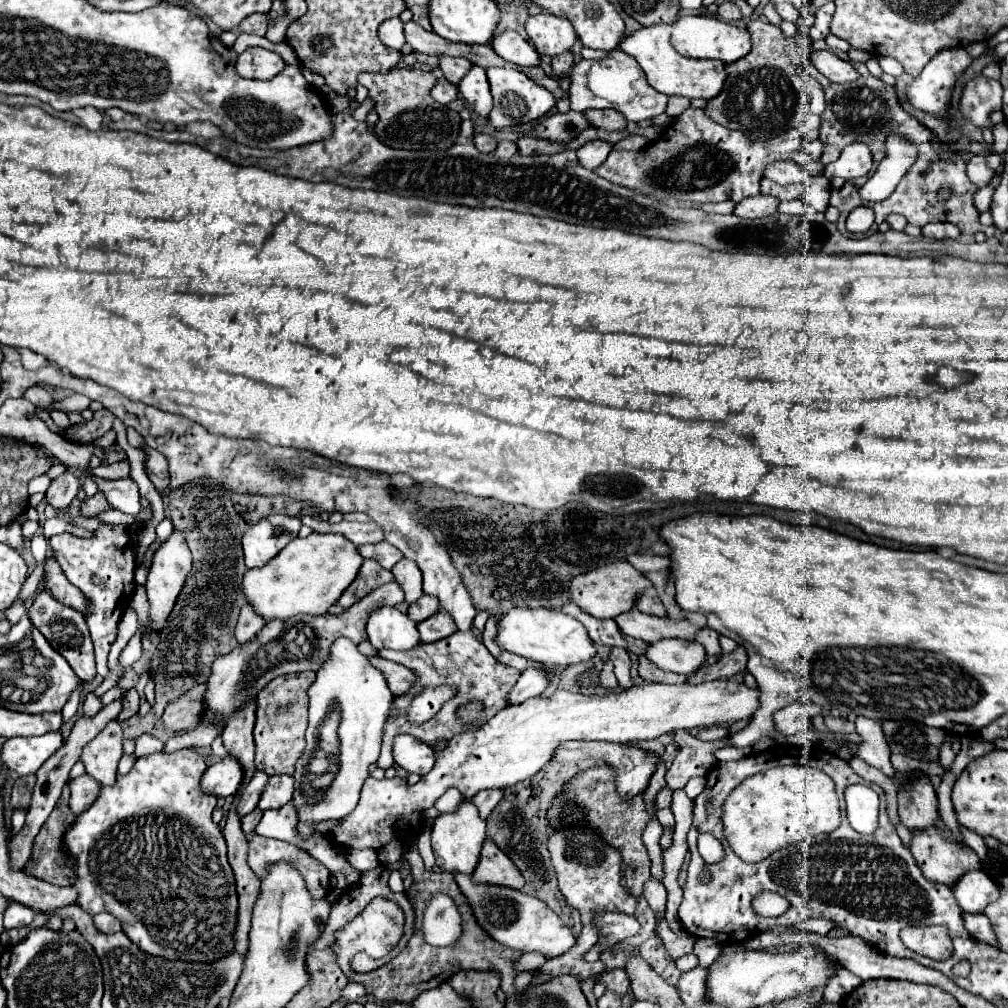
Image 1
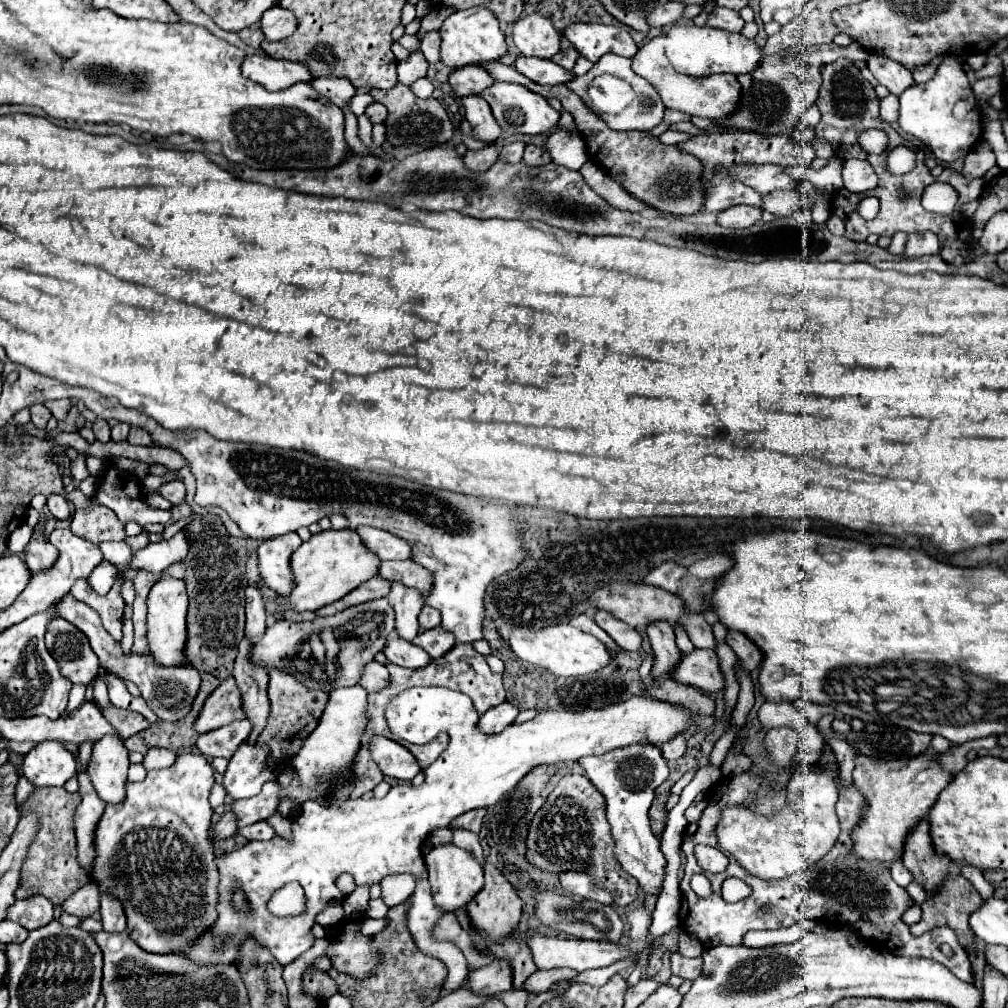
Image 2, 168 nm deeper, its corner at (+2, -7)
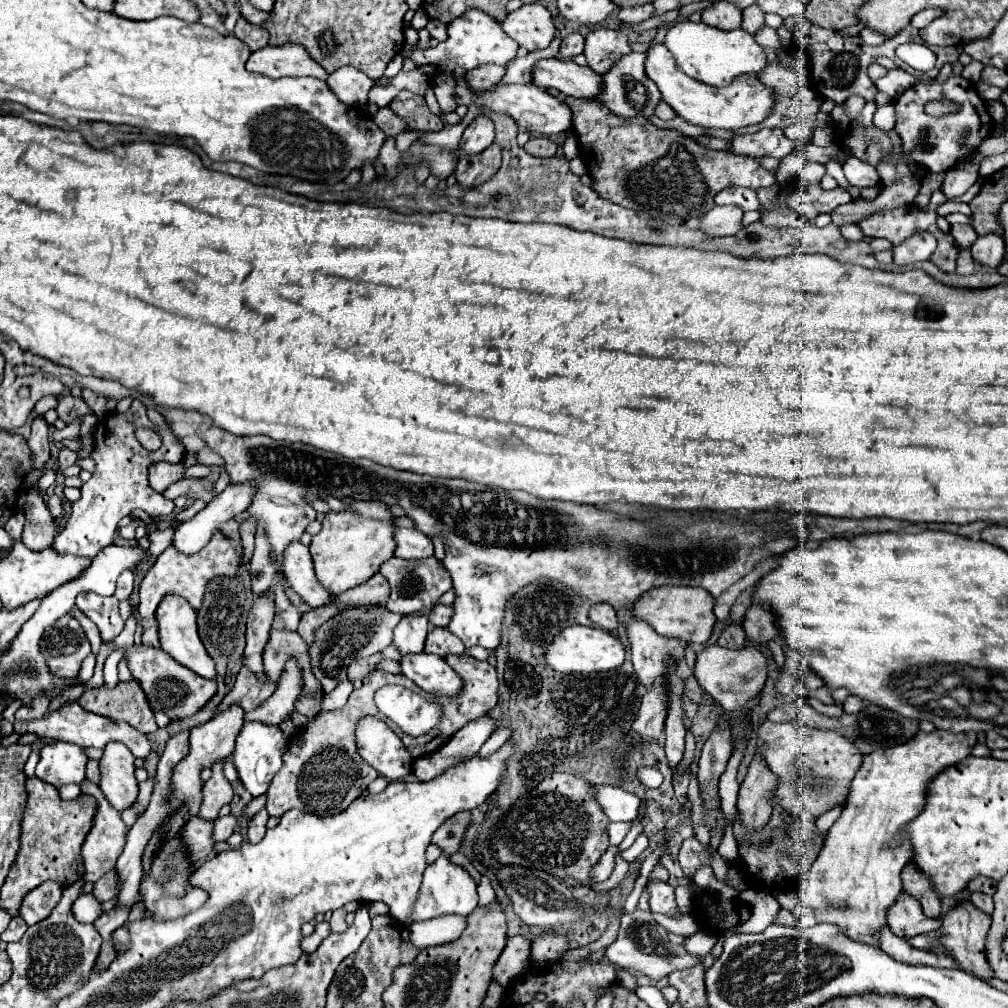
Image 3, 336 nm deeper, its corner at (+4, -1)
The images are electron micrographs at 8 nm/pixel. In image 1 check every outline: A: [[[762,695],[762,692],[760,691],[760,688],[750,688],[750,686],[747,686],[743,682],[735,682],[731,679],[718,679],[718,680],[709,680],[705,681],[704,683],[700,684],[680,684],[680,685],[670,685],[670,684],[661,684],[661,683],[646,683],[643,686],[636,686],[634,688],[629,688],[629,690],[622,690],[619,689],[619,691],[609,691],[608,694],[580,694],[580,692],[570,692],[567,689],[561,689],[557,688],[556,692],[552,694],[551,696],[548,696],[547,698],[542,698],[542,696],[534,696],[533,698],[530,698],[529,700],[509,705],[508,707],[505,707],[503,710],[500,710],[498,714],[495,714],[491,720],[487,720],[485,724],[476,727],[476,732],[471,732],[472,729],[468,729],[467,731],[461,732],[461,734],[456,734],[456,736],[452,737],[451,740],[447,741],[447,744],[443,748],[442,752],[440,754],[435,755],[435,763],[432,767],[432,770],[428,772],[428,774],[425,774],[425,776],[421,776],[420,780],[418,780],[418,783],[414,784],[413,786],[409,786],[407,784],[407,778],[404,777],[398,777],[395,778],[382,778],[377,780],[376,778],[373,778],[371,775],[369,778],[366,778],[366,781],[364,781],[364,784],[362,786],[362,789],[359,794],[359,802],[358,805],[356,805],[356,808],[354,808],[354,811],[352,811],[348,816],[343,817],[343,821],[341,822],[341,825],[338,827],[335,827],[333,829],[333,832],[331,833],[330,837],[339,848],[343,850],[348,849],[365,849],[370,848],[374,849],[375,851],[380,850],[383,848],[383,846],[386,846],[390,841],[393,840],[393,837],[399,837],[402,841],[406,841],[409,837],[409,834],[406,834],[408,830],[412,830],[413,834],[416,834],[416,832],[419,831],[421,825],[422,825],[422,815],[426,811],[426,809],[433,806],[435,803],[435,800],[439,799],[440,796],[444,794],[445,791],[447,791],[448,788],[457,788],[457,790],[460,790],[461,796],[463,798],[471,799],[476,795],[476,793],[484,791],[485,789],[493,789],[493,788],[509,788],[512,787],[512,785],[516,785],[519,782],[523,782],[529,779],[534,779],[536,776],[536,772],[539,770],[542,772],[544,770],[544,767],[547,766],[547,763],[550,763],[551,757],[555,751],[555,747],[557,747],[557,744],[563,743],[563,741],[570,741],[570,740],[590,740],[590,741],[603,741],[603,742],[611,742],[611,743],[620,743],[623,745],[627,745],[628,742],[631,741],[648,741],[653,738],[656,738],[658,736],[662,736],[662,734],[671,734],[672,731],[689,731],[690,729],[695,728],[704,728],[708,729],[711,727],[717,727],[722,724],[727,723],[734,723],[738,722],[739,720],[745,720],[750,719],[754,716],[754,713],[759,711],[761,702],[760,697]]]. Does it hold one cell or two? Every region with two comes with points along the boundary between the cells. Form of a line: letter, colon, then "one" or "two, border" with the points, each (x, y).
A: one

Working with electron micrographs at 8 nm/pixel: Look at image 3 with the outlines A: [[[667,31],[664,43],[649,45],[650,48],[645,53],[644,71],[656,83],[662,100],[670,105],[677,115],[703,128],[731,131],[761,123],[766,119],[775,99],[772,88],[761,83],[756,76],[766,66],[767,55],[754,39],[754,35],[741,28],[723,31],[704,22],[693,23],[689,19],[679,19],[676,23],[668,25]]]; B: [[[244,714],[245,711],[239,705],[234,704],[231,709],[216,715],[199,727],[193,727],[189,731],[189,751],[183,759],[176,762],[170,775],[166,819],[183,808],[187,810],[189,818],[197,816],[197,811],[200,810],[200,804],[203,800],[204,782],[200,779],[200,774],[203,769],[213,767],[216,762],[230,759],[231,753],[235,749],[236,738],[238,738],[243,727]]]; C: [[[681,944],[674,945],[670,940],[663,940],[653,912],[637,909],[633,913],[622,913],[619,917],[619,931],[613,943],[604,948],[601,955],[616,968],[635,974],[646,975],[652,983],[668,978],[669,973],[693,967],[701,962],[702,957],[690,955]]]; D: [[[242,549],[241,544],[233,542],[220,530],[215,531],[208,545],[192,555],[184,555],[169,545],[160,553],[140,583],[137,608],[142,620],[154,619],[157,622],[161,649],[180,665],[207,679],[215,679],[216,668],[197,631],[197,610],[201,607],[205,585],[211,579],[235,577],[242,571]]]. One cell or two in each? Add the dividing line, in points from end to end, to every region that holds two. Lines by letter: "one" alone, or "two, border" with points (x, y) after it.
A: two, border (664, 43), (681, 71), (707, 84), (721, 86), (740, 74), (755, 75)
B: one
C: one
D: two, border (196, 610), (179, 594), (168, 592), (156, 606), (154, 618)

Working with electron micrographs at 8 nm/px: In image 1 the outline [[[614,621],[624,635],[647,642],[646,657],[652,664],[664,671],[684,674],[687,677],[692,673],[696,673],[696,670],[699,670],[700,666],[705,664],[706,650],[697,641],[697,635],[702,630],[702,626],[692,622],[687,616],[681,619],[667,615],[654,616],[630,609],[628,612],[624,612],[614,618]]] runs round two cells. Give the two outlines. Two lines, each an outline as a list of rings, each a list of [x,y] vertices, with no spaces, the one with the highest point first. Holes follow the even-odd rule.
[[[635,609],[620,614],[614,618],[618,629],[624,635],[637,638],[647,644],[662,639],[679,639],[697,641],[697,635],[702,626],[685,618],[672,618],[670,616],[654,616]]]
[[[662,639],[648,644],[648,660],[664,671],[690,676],[705,664],[706,650],[698,641]]]

